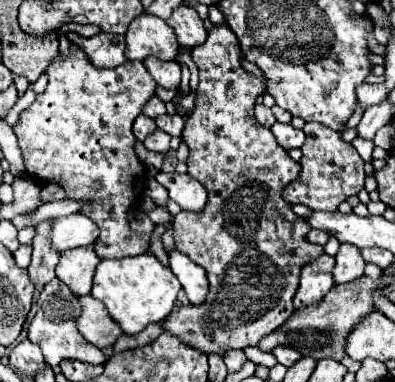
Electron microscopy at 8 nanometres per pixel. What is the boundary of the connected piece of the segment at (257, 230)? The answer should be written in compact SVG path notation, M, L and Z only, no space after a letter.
M227 23L215 25L209 29L207 41L191 49L191 57L199 69L199 85L195 109L187 117L187 125L181 137L189 147L189 175L205 183L209 201L201 213L178 213L173 219L173 237L177 249L207 271L209 295L205 305L191 305L189 309L171 313L163 327L207 355L225 355L229 349L257 345L263 337L273 333L289 319L293 313L293 297L299 287L301 269L309 261L323 255L323 247L305 239L311 231L309 225L305 225L305 219L295 215L293 205L283 199L285 185L299 177L301 165L293 161L283 147L277 145L271 129L259 125L253 117L255 99L265 93L265 79L255 77L243 69L243 53L235 33Z

